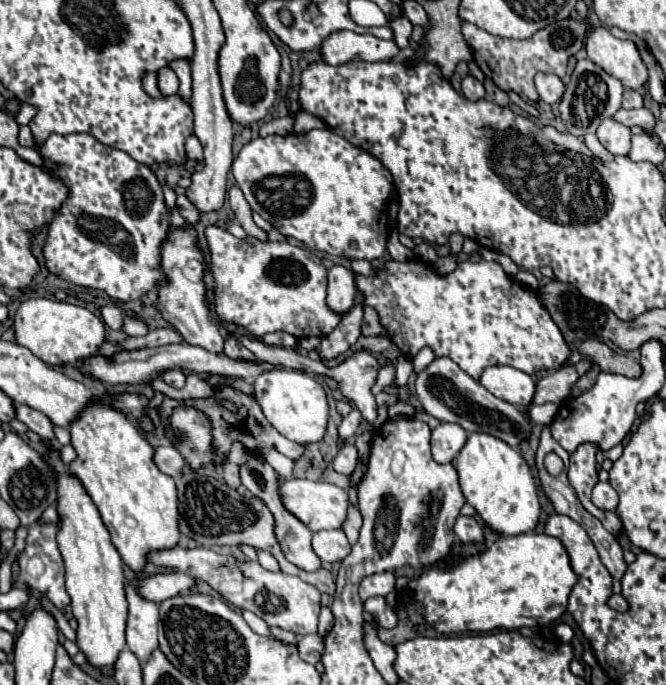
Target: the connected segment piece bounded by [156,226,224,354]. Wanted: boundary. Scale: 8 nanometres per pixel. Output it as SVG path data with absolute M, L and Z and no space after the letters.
M170 226L166 232L166 238L160 248L160 270L162 280L158 280L158 310L166 322L172 324L172 328L188 342L200 348L206 348L208 352L222 354L224 338L220 336L216 324L210 318L208 300L206 300L206 284L204 284L204 270L206 270L206 258L204 252L196 246L198 232L194 228L180 228Z

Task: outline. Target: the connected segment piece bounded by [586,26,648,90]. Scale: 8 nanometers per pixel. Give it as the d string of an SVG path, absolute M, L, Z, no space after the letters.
M604 26L588 32L586 52L594 64L618 78L624 88L638 90L648 82L648 68L644 66L636 44L632 40L614 38Z

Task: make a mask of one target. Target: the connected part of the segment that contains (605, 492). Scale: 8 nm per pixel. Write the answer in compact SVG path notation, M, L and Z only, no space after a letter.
M598 482L592 490L592 502L600 510L616 510L618 506L618 494L608 482Z

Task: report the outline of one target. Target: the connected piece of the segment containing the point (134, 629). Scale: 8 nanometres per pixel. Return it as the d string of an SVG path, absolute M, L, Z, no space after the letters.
M130 586L126 588L126 598L128 598L126 644L140 662L146 662L150 658L150 652L158 648L156 640L158 604L140 598Z

